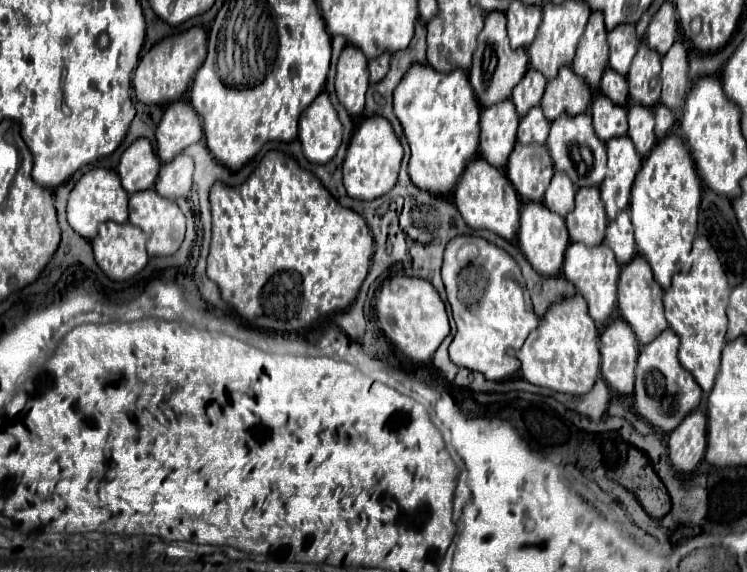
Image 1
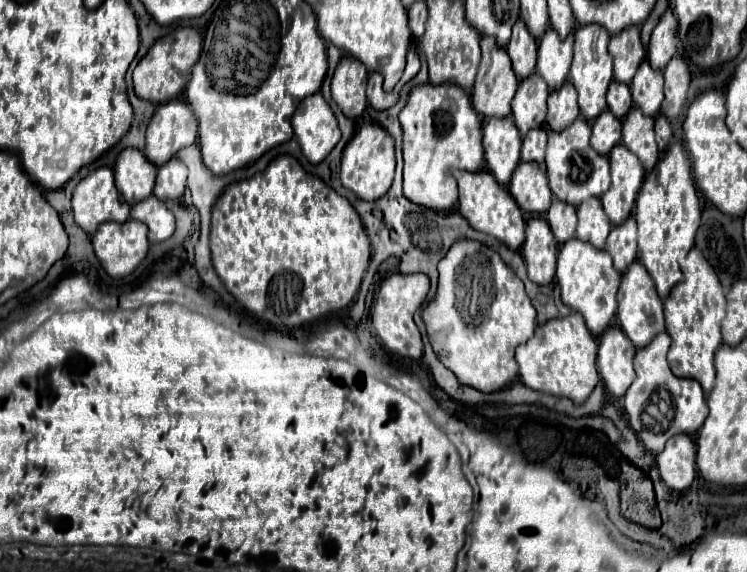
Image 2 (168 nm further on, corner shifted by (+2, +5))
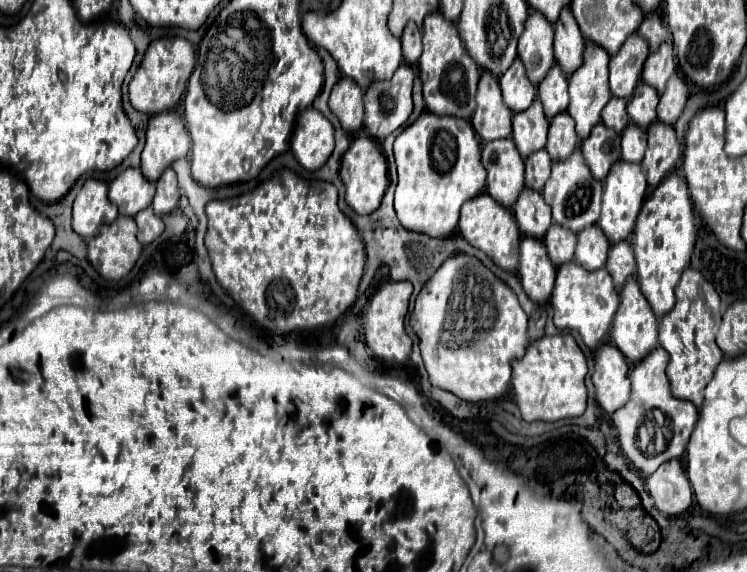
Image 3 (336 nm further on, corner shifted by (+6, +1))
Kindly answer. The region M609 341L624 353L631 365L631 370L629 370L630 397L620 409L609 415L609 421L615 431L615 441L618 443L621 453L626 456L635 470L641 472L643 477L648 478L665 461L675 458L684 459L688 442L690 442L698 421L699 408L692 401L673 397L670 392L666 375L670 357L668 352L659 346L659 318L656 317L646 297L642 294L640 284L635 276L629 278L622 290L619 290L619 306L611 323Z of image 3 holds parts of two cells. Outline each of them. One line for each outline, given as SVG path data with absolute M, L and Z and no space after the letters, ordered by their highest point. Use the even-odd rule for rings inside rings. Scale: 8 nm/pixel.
M635 276L629 278L619 290L619 306L611 323L609 341L616 345L630 362L630 365L641 361L648 353L659 346L659 318L642 294L640 284Z
M658 346L644 359L631 365L631 393L628 402L609 415L619 450L631 466L645 478L654 473L654 470L665 461L684 459L688 442L698 421L699 408L692 401L673 397L670 392L666 375L669 362L668 352L662 346Z

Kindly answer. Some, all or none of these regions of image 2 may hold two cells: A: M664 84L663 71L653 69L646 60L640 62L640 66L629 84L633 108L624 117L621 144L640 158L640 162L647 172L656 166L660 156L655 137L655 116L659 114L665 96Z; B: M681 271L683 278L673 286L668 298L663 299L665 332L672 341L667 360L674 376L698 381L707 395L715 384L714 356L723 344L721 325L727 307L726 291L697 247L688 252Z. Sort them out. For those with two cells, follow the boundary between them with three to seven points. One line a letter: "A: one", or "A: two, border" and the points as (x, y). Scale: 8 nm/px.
A: two, border (633, 106), (636, 106), (645, 115), (654, 117)
B: one

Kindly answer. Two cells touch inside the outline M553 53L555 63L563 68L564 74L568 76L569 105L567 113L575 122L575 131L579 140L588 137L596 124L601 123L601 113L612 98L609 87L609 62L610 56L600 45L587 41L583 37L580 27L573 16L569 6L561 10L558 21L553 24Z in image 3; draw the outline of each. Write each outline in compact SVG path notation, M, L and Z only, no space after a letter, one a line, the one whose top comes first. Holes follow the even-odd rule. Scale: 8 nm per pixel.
M569 6L561 10L558 21L553 24L553 29L555 63L558 63L560 68L563 68L566 76L569 76L580 67L587 40L583 37Z
M587 41L584 46L580 67L576 69L576 72L568 76L569 105L567 113L575 122L575 131L580 141L588 137L596 124L601 123L601 113L603 113L604 107L608 104L608 100L612 98L612 92L610 92L609 87L610 56L608 52L600 48L600 45Z

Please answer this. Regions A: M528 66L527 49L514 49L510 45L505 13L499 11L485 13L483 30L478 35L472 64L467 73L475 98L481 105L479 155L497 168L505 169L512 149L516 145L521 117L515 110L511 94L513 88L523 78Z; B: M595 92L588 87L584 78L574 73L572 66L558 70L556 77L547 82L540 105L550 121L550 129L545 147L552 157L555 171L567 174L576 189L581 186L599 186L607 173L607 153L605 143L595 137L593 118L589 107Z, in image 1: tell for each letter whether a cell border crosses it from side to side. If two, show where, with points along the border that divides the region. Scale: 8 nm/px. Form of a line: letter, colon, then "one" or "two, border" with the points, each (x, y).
A: two, border (510, 99), (503, 98), (496, 103), (481, 107)
B: two, border (588, 111), (573, 114), (563, 111), (550, 121)

